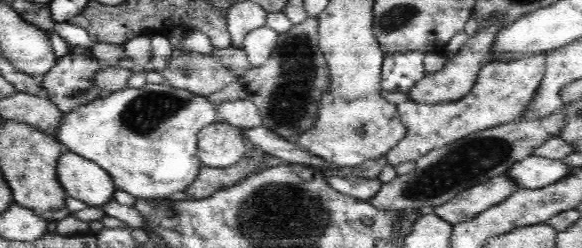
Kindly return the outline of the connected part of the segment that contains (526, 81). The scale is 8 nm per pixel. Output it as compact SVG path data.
M544 53L512 61L494 59L480 69L470 93L456 102L423 104L408 99L396 104L407 132L390 151L386 152L386 164L396 167L399 163L417 160L437 147L465 138L474 132L524 119L524 115L532 109L532 103L540 93L542 79L546 73L546 60Z

